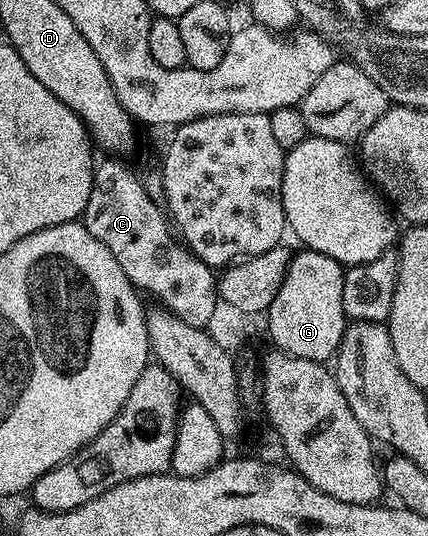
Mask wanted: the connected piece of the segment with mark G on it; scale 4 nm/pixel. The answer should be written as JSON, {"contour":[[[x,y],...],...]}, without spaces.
{"contour":[[[300,249],[300,254],[296,253],[294,257],[291,259],[291,264],[287,269],[287,275],[285,276],[285,280],[281,284],[281,288],[277,292],[277,296],[273,300],[273,304],[269,309],[265,311],[265,319],[267,318],[267,330],[271,333],[271,338],[276,342],[278,349],[285,354],[292,354],[294,358],[304,358],[305,360],[313,360],[314,362],[322,362],[324,364],[330,363],[332,359],[334,359],[335,355],[339,352],[339,345],[341,344],[341,340],[343,339],[343,333],[345,332],[345,328],[347,327],[347,323],[349,321],[347,317],[347,313],[345,312],[345,308],[341,304],[341,288],[343,287],[343,271],[344,267],[340,265],[335,259],[331,259],[327,255],[323,255],[319,251],[313,251],[310,249]]]}

